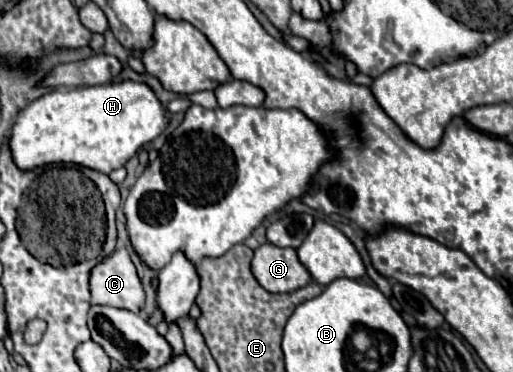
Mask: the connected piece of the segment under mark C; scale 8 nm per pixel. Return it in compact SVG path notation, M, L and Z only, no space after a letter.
M127 249L113 251L91 271L91 301L139 313L145 305L145 289Z

